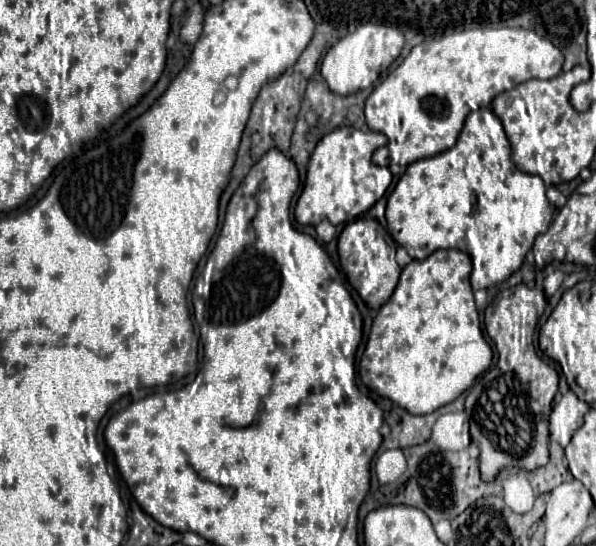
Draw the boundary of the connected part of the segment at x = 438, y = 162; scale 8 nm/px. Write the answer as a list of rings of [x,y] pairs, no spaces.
[[[480,108],[468,114],[454,148],[410,164],[394,192],[388,196],[385,211],[392,238],[402,248],[406,248],[410,258],[424,260],[440,248],[456,248],[468,254],[472,260],[472,290],[490,288],[514,274],[522,266],[524,256],[534,244],[534,238],[548,230],[552,216],[554,210],[546,196],[546,185],[542,178],[516,168],[502,122],[490,108]]]

